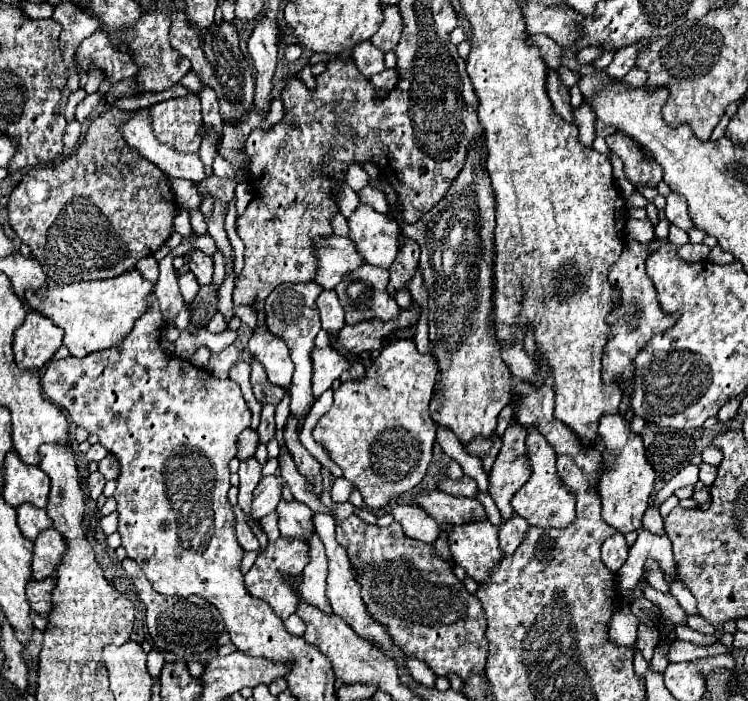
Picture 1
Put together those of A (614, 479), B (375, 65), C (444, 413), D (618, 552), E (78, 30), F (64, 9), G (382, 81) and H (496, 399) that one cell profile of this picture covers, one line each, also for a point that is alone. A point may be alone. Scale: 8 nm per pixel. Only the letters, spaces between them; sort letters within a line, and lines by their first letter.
A
B
C H
D
E F
G

